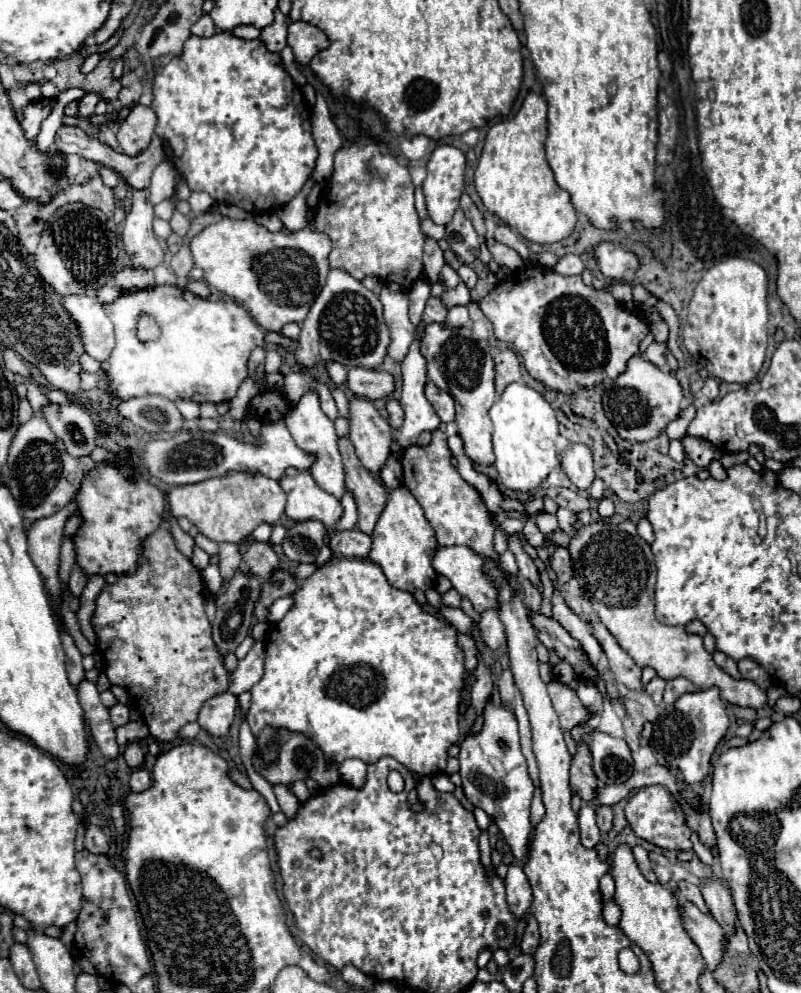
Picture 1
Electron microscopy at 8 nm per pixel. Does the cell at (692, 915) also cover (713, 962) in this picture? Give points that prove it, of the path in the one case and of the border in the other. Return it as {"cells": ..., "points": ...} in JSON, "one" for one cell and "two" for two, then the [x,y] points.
{"cells":"one","points":[[704,927],[702,938]]}

